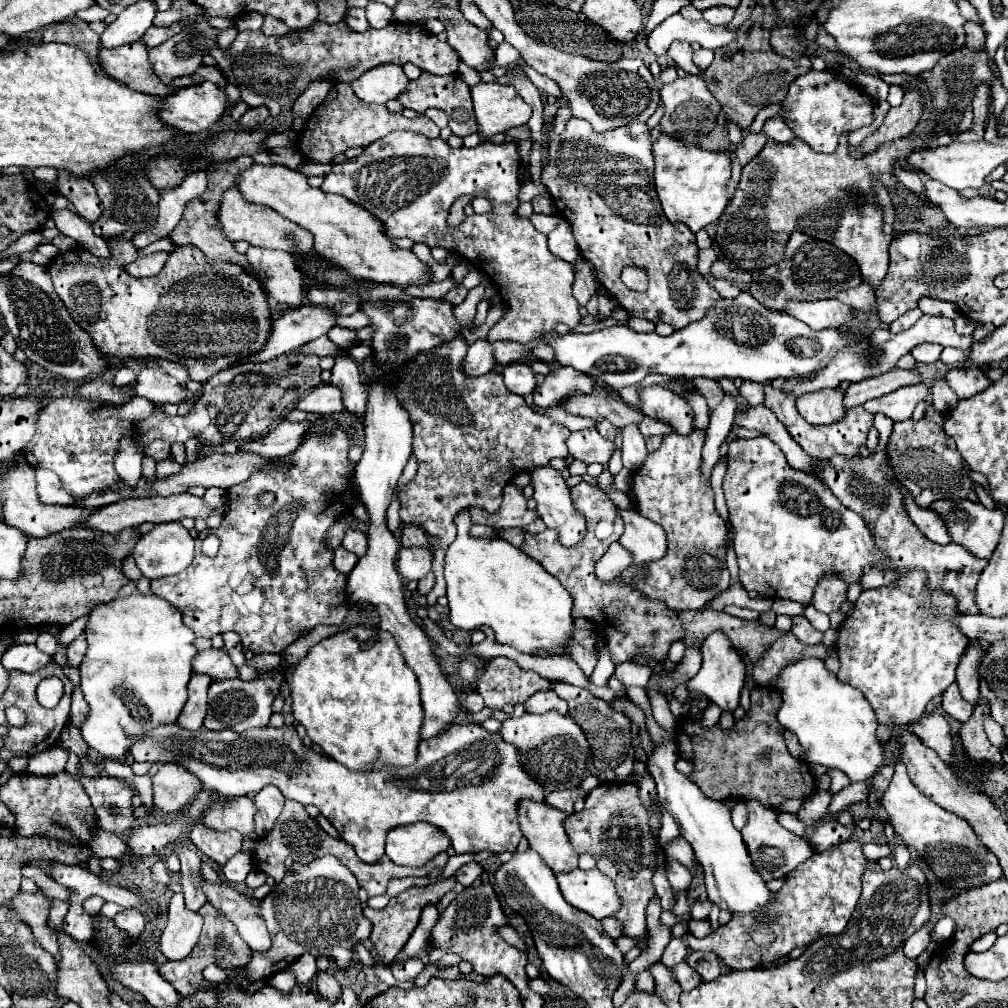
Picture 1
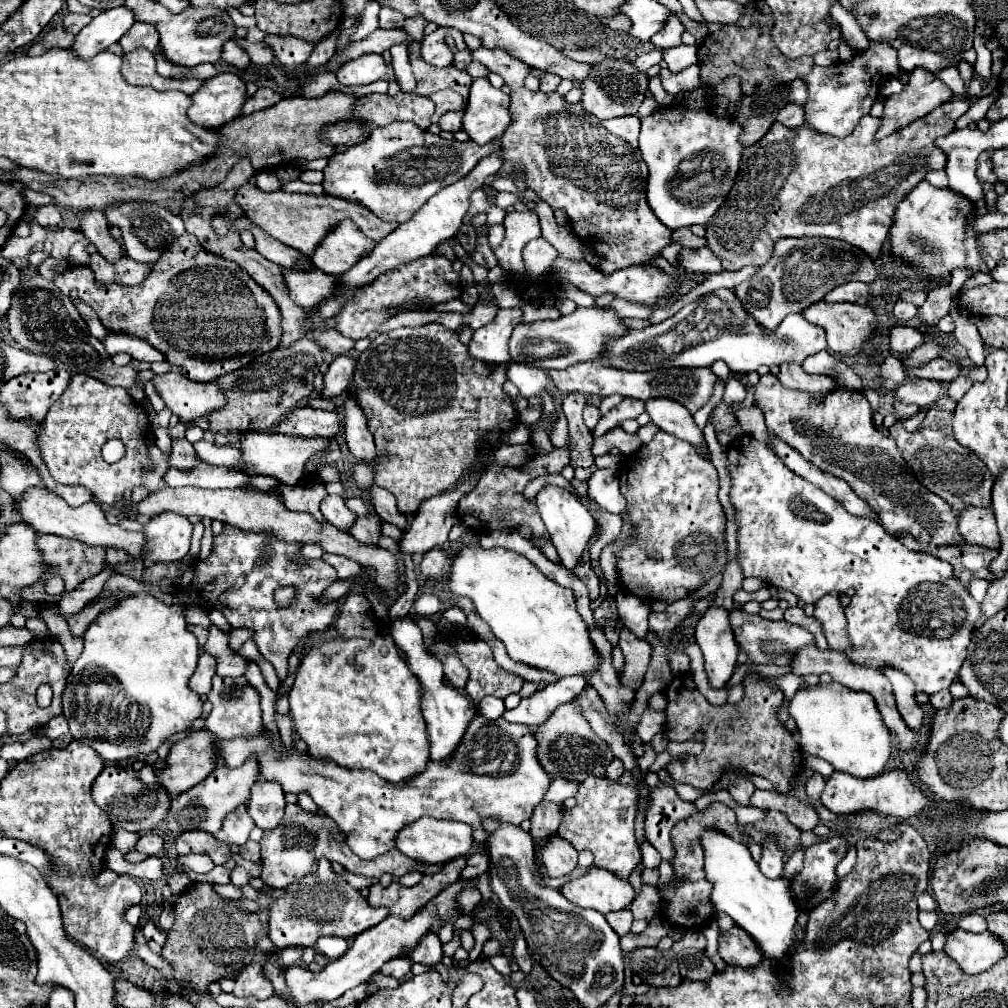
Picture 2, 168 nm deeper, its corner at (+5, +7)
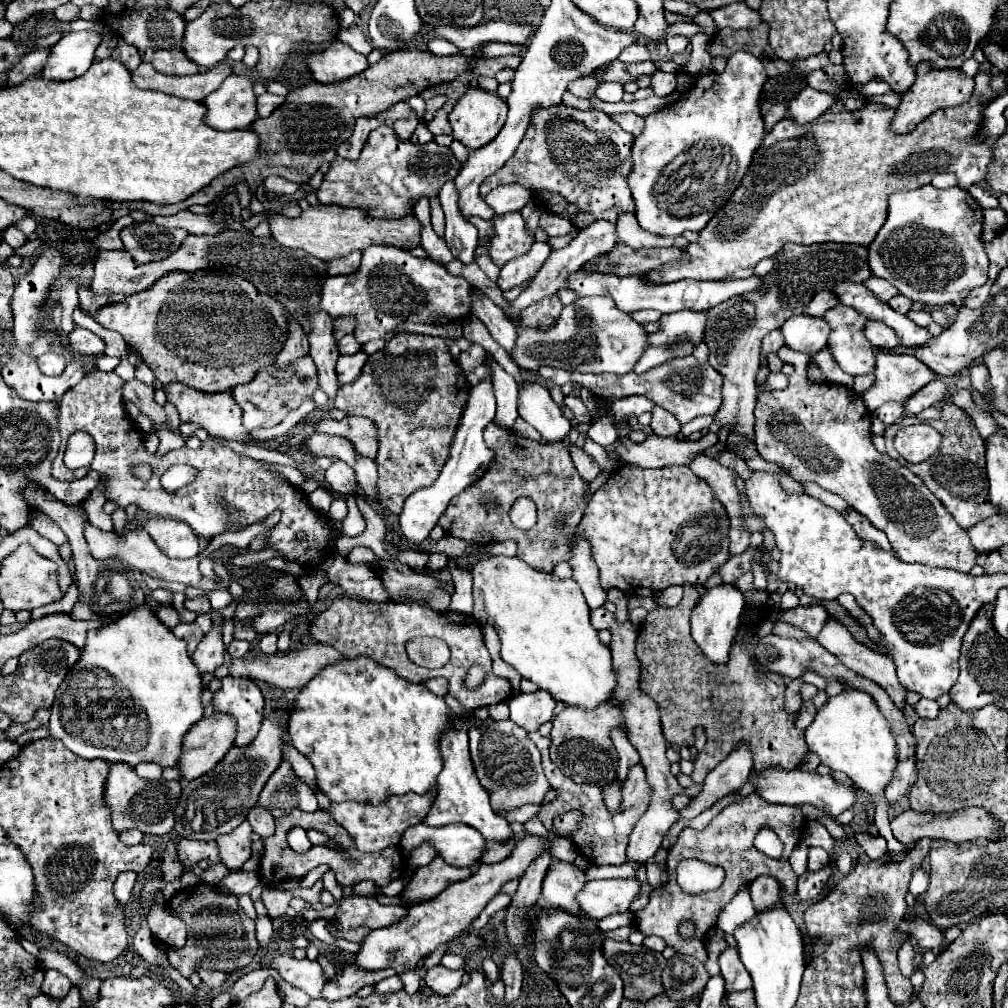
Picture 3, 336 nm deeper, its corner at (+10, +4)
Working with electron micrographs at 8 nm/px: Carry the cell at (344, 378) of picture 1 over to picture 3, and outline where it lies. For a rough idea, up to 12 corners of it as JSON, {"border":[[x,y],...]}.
{"border":[[356,454],[356,472],[364,494],[376,498],[376,462]]}

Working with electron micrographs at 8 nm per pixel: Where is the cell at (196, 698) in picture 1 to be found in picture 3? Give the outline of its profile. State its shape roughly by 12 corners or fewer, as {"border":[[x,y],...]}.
{"border":[[212,628],[192,654],[200,674],[224,664],[222,628]]}

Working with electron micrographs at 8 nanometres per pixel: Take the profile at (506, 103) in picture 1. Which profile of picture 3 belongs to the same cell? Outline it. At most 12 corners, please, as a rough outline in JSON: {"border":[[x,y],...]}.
{"border":[[468,88],[450,112],[454,138],[476,150],[502,130],[506,102]]}

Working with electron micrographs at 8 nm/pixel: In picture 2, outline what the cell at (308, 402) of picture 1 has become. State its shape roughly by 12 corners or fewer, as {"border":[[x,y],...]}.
{"border":[[335,357],[325,375],[321,397],[343,395],[353,379],[357,359]]}

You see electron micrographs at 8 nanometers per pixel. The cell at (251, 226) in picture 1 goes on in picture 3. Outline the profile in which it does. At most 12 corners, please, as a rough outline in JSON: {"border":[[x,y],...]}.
{"border":[[308,206],[268,216],[270,236],[318,260],[372,244],[420,246],[416,216]]}

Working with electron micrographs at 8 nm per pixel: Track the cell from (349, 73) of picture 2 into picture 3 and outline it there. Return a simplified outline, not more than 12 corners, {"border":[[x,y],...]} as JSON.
{"border":[[344,42],[306,58],[322,84],[346,80],[370,64]]}

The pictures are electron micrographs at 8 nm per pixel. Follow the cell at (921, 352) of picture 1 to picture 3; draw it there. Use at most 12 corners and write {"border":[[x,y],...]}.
{"border":[[868,322],[864,336],[872,346],[894,350],[900,338],[884,322]]}

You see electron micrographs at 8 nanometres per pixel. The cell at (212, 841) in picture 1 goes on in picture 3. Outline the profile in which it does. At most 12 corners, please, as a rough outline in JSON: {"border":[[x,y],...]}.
{"border":[[182,838],[176,846],[184,866],[220,862],[216,842]]}

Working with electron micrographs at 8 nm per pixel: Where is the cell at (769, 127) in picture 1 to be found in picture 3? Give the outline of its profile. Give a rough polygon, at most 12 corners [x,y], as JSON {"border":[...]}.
{"border":[[804,88],[788,106],[788,118],[808,124],[828,110],[832,94]]}

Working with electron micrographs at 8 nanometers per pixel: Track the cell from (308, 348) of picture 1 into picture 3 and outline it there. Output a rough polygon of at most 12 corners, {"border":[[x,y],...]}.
{"border":[[346,334],[338,342],[342,354],[354,354],[362,346],[352,334]]}

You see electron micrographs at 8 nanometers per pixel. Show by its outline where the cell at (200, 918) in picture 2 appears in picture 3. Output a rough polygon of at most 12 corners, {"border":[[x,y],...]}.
{"border":[[208,884],[176,892],[168,908],[188,928],[168,962],[230,974],[258,952],[254,920],[236,896]]}

